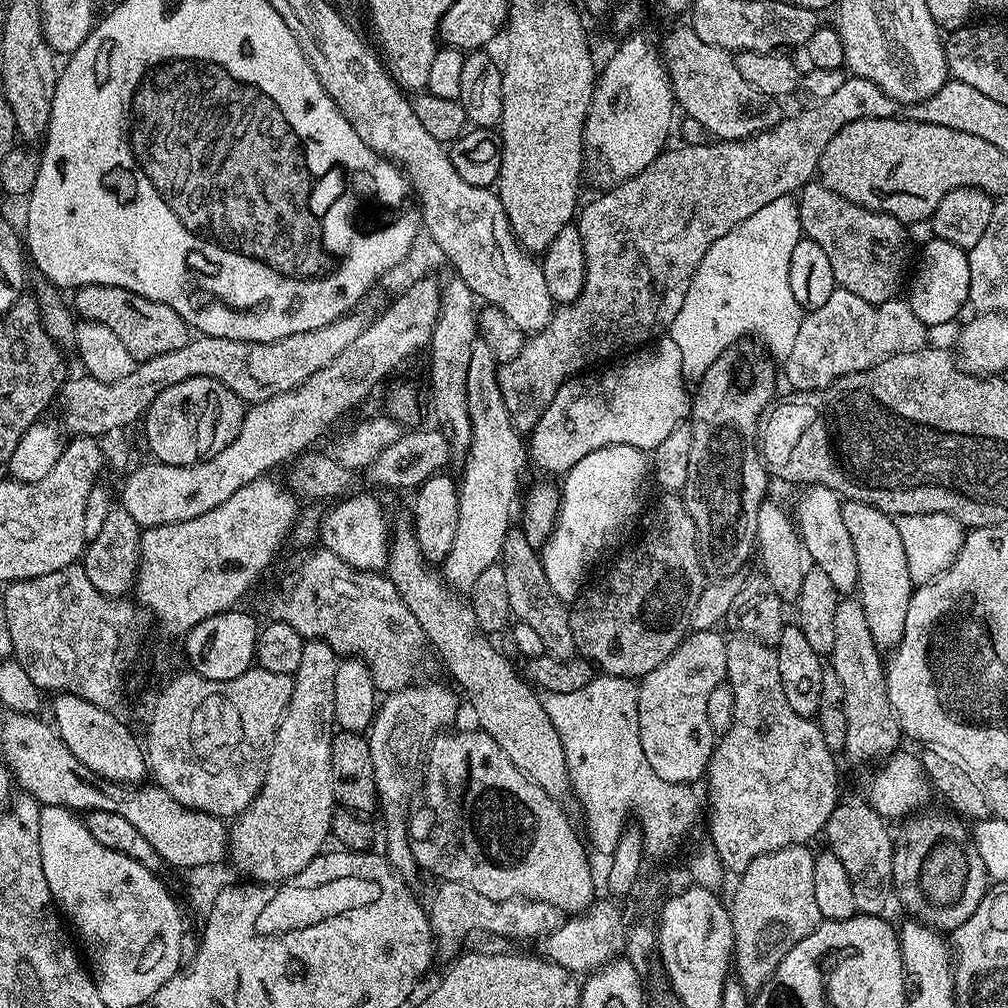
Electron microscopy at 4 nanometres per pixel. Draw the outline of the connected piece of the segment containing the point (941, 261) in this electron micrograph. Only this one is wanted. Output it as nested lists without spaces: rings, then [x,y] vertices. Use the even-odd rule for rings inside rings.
[[[933,238],[923,245],[919,252],[920,261],[916,264],[912,285],[908,288],[906,303],[910,305],[912,313],[920,319],[921,324],[948,324],[968,304],[970,266],[967,251],[945,240]]]

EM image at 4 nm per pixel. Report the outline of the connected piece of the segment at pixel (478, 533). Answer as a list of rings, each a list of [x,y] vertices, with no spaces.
[[[477,339],[470,354],[470,368],[466,370],[466,398],[468,399],[468,413],[472,437],[466,449],[468,457],[464,460],[464,481],[458,484],[458,534],[454,534],[454,546],[450,546],[450,554],[442,561],[442,575],[457,593],[471,593],[476,579],[482,575],[486,566],[497,563],[500,558],[500,548],[504,544],[510,523],[508,515],[512,512],[512,499],[516,496],[516,483],[520,480],[520,459],[525,459],[526,444],[522,441],[522,434],[514,426],[510,414],[506,410],[506,402],[502,402],[502,390],[498,386],[496,370],[497,357],[493,356],[490,346],[486,346],[484,339]]]

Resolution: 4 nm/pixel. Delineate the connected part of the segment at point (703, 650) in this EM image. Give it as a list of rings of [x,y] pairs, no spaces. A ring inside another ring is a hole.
[[[709,630],[693,631],[685,635],[678,650],[670,654],[670,658],[662,662],[662,666],[650,670],[650,674],[639,677],[638,726],[640,727],[642,754],[646,754],[646,762],[650,762],[654,774],[658,774],[658,778],[666,778],[666,782],[691,785],[692,780],[698,779],[699,776],[701,779],[708,771],[708,760],[712,756],[718,736],[710,726],[706,704],[710,698],[710,690],[714,690],[714,686],[725,683],[728,675],[726,640],[718,633],[719,631]]]

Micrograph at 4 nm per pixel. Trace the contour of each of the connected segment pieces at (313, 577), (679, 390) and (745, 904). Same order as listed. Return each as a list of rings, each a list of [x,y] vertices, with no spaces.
[[[319,550],[300,568],[296,581],[285,592],[280,592],[276,600],[268,604],[268,608],[279,619],[284,620],[305,640],[321,640],[326,642],[340,658],[359,658],[368,666],[372,681],[376,683],[381,693],[396,692],[407,688],[417,679],[416,663],[424,656],[426,641],[422,626],[418,626],[418,618],[410,614],[410,606],[402,602],[402,594],[389,580],[387,575],[380,572],[360,572],[351,568],[338,554],[327,550]]]
[[[660,338],[651,346],[633,352],[636,353],[626,357],[621,364],[609,363],[604,366],[609,368],[604,368],[601,372],[589,371],[567,380],[558,394],[554,394],[554,402],[546,406],[542,418],[530,433],[530,460],[532,456],[533,462],[542,471],[567,474],[576,463],[586,458],[586,454],[615,444],[629,444],[641,450],[651,450],[670,435],[674,426],[689,419],[690,388],[684,385],[684,359],[682,354],[678,354],[676,343],[670,338]]]
[[[792,844],[782,850],[774,850],[754,858],[744,872],[739,873],[736,893],[730,900],[732,914],[732,950],[734,953],[734,976],[749,993],[755,994],[778,970],[782,958],[802,942],[819,924],[822,917],[814,898],[814,862],[816,857],[811,847]]]

